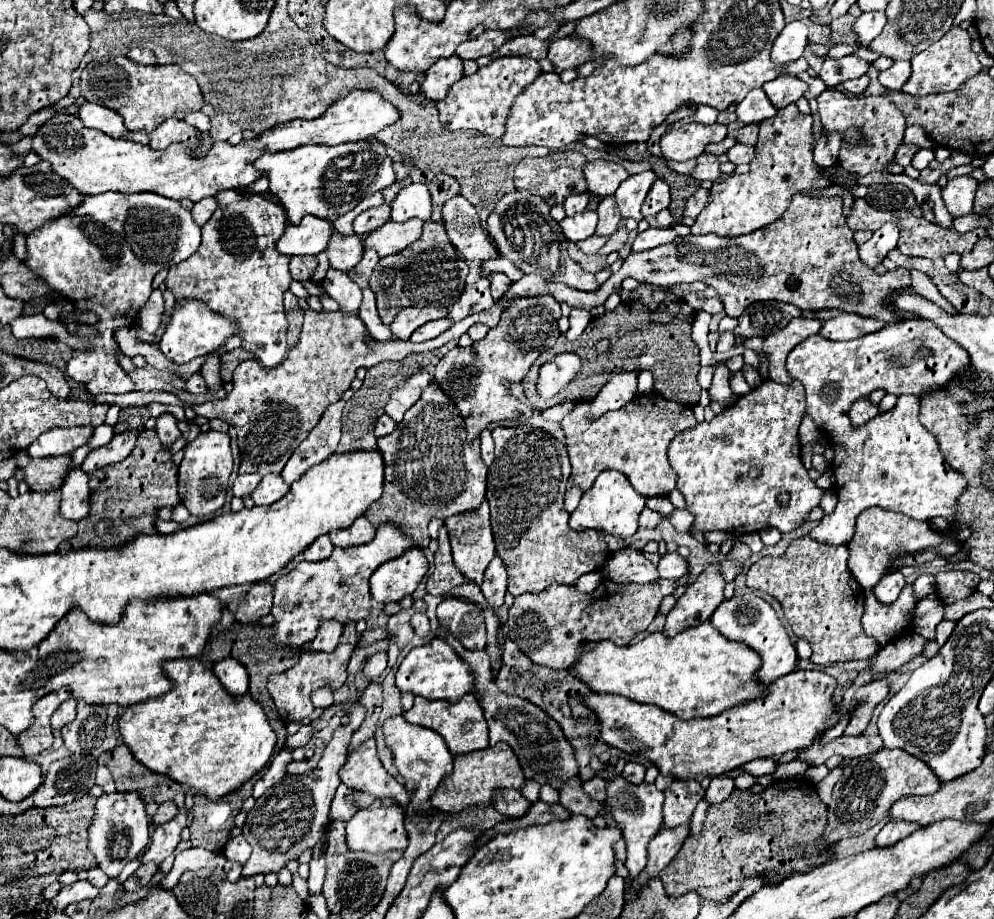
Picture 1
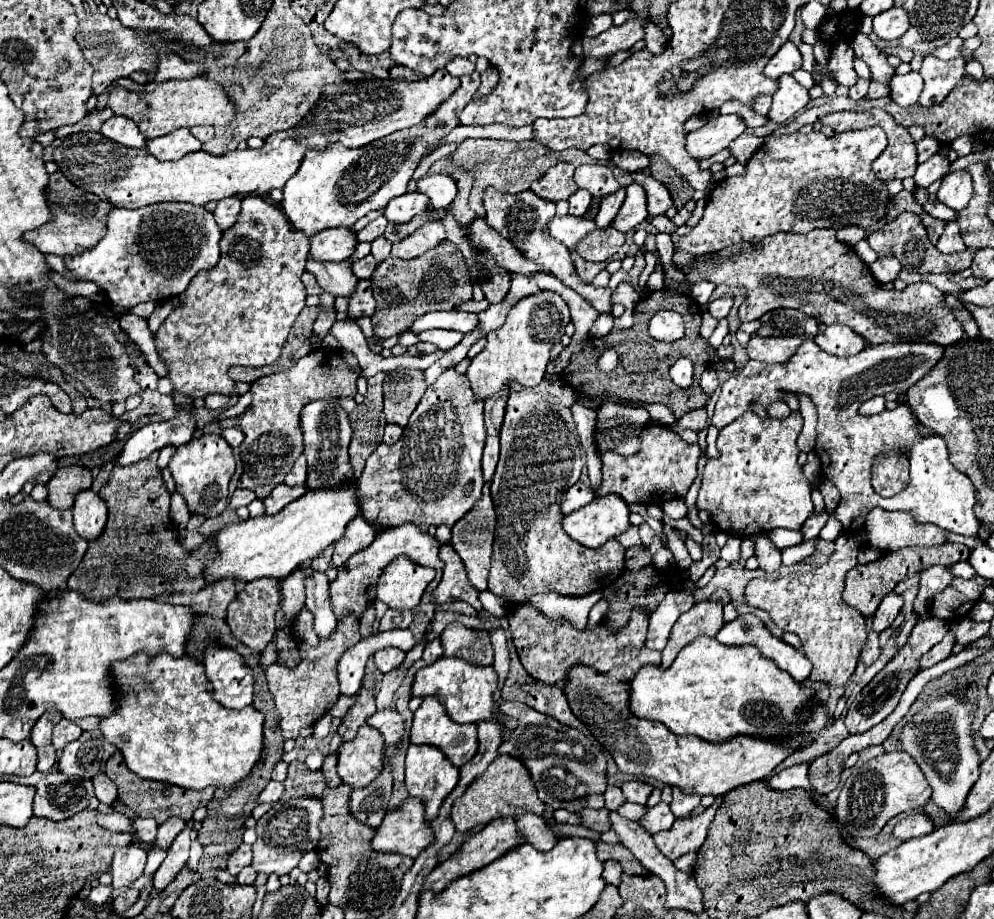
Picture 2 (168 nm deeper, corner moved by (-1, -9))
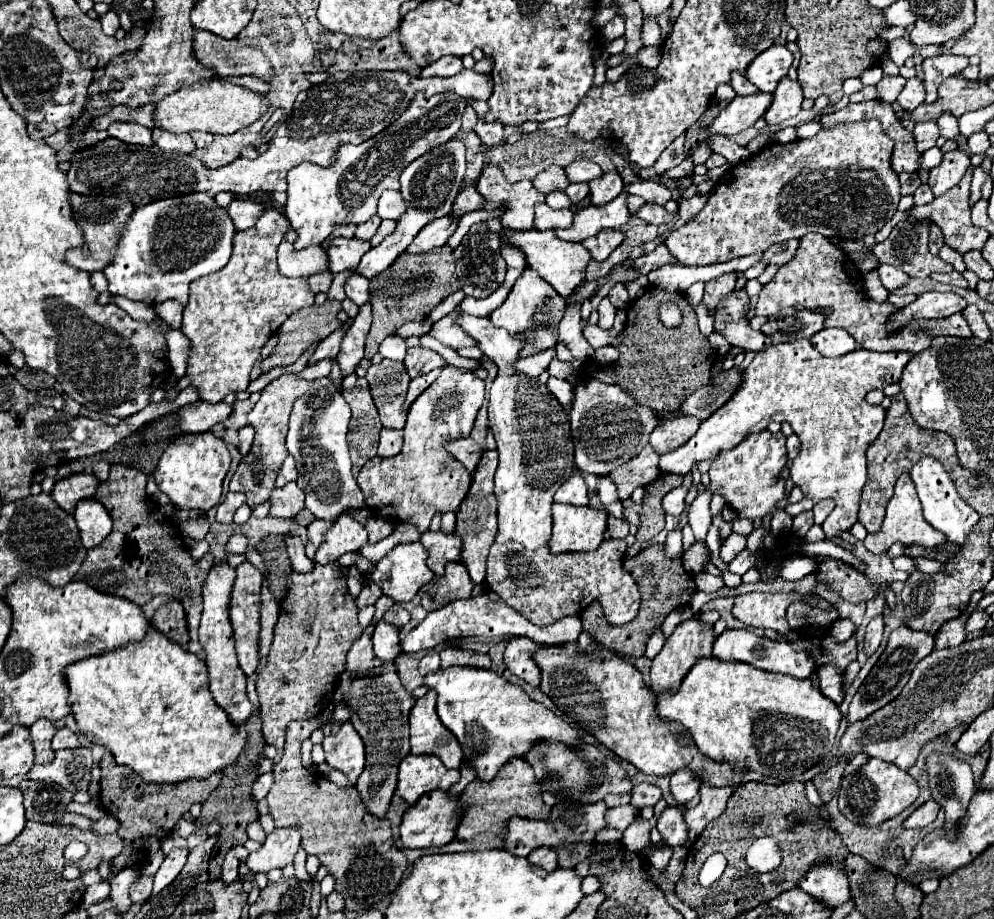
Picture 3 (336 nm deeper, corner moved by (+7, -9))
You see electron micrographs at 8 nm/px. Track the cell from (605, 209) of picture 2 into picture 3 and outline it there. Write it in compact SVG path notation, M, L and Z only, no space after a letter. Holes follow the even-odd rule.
M604 172L602 178L590 182L590 200L594 206L604 206L612 202L622 190L624 190L624 184L618 172Z

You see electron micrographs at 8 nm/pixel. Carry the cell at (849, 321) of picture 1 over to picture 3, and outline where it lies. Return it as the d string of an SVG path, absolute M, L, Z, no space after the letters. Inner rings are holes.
M824 328L816 332L810 342L822 356L844 356L858 348L856 340L842 328Z

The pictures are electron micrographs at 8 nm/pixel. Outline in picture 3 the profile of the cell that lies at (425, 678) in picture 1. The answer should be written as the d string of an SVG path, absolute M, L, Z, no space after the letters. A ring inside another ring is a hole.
M470 666L440 668L422 682L426 688L438 694L438 716L442 724L458 738L464 750L464 762L468 762L480 780L490 780L508 762L508 758L520 756L532 742L550 740L576 746L580 736L554 712L542 704L532 702L526 692L514 684L508 684L494 670L478 670Z

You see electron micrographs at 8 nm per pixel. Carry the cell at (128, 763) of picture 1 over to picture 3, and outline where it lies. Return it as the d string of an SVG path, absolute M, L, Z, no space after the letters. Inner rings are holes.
M106 752L106 756L100 762L100 770L102 770L102 778L100 778L100 802L102 806L118 818L120 822L120 838L124 838L124 850L120 856L114 858L112 862L112 872L122 870L124 866L132 866L132 864L142 864L146 860L146 856L142 854L142 836L168 836L174 828L174 824L190 810L192 804L196 802L206 802L206 798L216 790L216 786L220 784L222 774L212 774L206 780L186 780L182 784L146 784L140 780L140 776L136 772L132 772L126 766L118 766L114 762L114 756L110 752Z

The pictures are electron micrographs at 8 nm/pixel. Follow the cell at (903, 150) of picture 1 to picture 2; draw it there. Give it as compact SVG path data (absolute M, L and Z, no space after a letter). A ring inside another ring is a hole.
M924 136L916 146L918 146L918 162L920 164L926 162L932 154L936 154L940 150L940 142L936 142L936 138L932 138L932 136Z

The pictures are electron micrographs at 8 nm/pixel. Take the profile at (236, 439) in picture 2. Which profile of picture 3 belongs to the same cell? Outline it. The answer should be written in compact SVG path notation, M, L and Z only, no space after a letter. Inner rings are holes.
M244 426L238 430L238 436L240 436L240 444L238 444L238 450L240 454L246 454L252 446L252 440L254 440L254 430L252 426Z

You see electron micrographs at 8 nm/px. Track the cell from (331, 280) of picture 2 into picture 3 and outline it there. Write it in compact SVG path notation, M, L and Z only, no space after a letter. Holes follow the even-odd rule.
M288 230L288 234L284 236L278 248L278 270L284 276L308 278L320 272L330 272L328 258L322 246L308 246L304 250L294 250L292 246L294 240L296 240L296 232Z

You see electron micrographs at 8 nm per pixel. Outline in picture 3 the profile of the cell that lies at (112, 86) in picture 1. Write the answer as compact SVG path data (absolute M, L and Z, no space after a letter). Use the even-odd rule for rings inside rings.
M210 80L210 82L198 82L194 86L182 86L180 90L164 96L156 108L154 108L154 128L168 130L168 132L192 132L202 130L210 134L232 134L252 122L256 122L264 112L268 110L268 102L248 88L222 82L222 80Z

